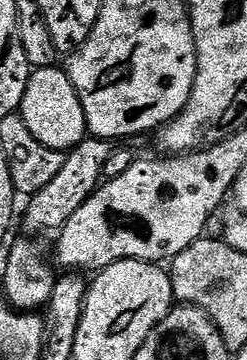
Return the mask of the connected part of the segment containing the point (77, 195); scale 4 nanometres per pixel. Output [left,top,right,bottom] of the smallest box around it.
[25,139,115,235]

